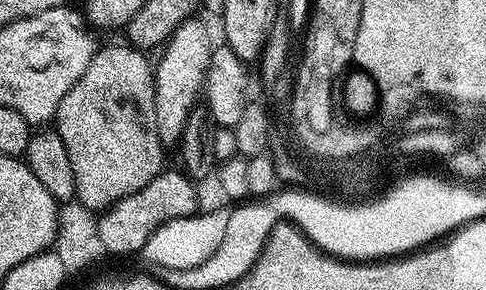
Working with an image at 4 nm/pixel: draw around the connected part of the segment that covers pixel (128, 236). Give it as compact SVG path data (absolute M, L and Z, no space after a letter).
M163 169L143 189L123 197L118 203L106 207L96 220L100 246L113 255L133 255L142 250L148 238L165 222L176 218L191 218L198 214L197 191L194 180L184 170Z

